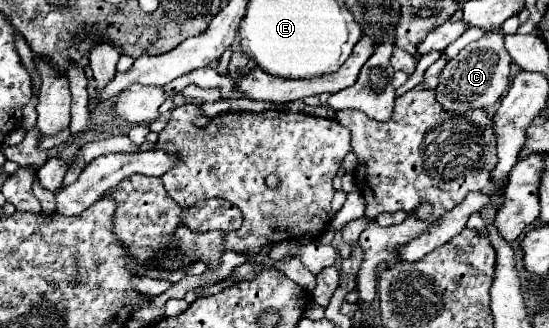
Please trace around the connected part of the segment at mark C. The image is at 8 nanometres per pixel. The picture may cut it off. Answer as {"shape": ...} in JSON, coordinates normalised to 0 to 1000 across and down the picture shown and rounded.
{"shape":[[[903,98],[882,104],[874,122],[852,134],[838,165],[809,201],[801,220],[801,250],[794,262],[794,305],[809,335],[845,341],[856,329],[889,329],[900,323],[922,280],[929,250],[929,195],[933,177],[918,146],[918,122]]]}

